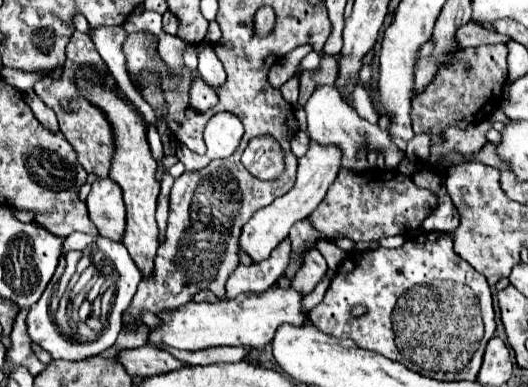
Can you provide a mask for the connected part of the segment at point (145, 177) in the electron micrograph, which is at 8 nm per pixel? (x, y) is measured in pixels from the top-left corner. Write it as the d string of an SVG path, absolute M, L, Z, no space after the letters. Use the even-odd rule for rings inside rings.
M83 67L75 75L77 85L81 95L85 95L91 103L97 103L107 115L109 121L113 123L113 131L117 131L117 155L113 157L113 171L109 171L109 179L115 181L121 191L123 191L123 201L127 205L127 229L123 235L123 245L127 247L131 259L143 273L143 277L153 275L155 267L155 257L159 249L159 227L155 221L155 211L157 211L157 197L159 197L159 181L155 179L157 175L157 161L153 159L149 151L149 143L145 137L145 123L137 117L137 113L121 99L117 91L103 89L101 85L101 73L93 71L89 67Z

